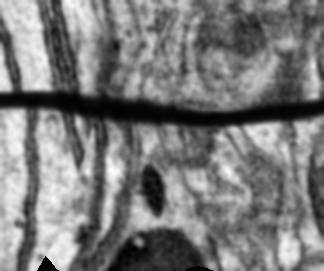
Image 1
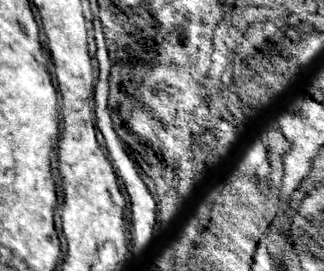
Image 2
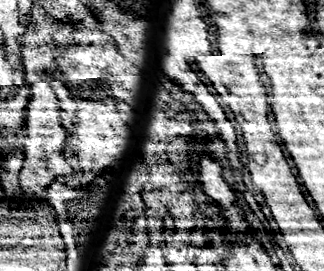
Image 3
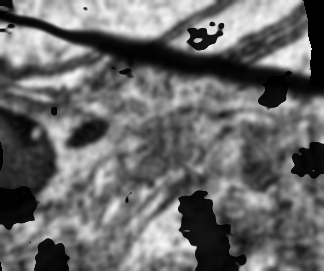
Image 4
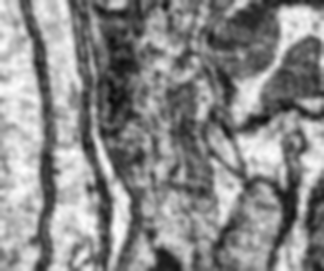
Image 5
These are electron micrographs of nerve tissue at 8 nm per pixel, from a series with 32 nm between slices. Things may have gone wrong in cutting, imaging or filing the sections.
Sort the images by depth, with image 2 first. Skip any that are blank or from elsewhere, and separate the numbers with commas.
2, 5, 3, 1, 4

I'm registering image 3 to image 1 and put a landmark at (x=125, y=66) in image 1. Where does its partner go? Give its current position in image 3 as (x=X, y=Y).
(x=193, y=231)

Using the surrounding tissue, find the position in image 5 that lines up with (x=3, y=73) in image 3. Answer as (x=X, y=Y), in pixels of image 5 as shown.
(x=299, y=223)

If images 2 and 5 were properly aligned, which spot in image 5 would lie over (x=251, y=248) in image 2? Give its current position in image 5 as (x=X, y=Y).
(x=271, y=250)

